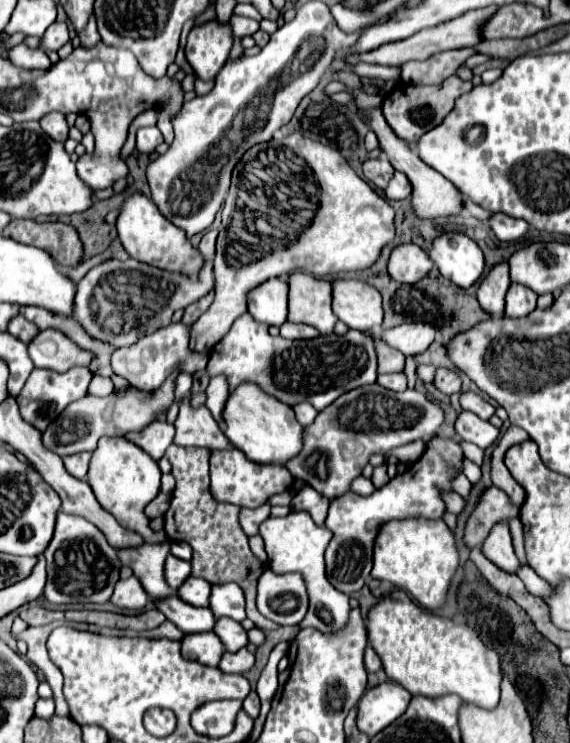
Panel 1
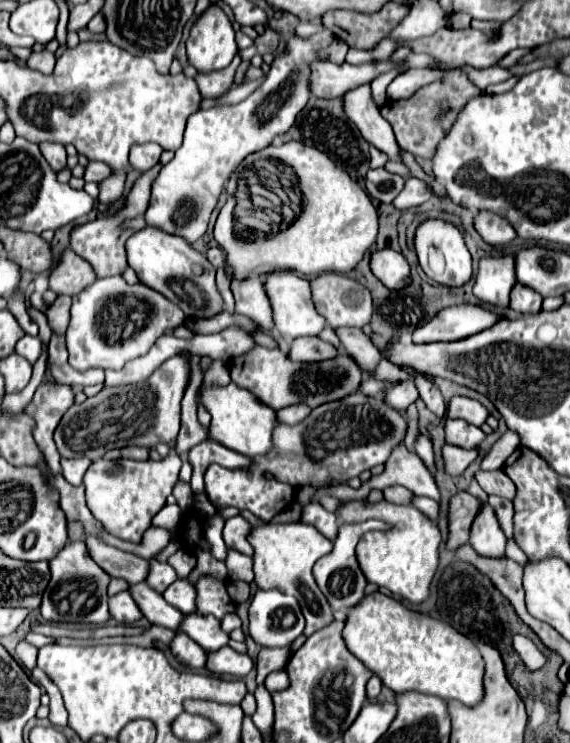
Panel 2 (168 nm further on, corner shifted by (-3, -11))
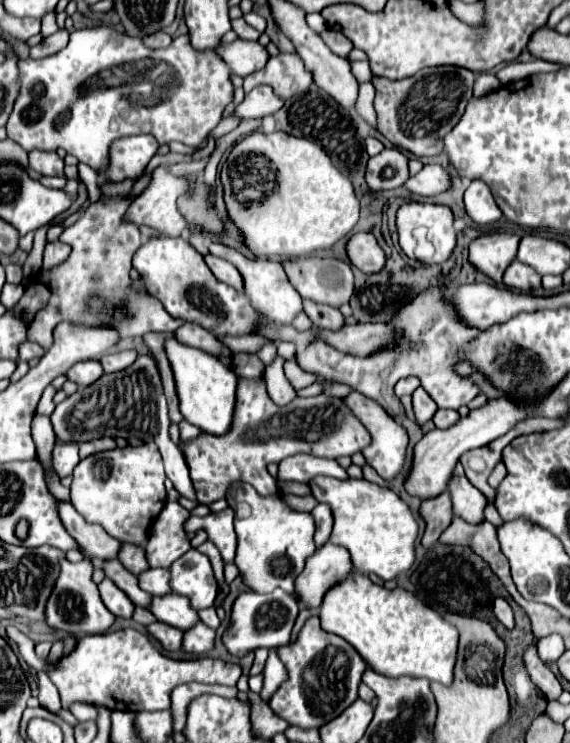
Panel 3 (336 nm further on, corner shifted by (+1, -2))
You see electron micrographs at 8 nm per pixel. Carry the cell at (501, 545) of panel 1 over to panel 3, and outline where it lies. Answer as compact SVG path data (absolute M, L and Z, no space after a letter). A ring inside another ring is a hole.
M453 477L449 483L449 491L457 517L465 519L471 525L479 525L485 521L487 499L475 485L469 483L467 477Z

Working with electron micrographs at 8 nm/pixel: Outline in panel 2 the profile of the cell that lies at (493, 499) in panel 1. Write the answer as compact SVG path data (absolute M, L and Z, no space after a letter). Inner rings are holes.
M459 492L449 500L449 538L445 542L447 550L457 550L469 540L471 524L479 512L481 502L467 492Z

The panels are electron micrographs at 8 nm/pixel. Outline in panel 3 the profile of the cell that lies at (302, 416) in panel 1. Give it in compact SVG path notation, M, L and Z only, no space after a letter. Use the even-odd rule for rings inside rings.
M277 355L273 359L273 363L265 367L267 393L273 399L273 403L277 403L277 405L289 405L297 397L297 391L291 387L289 379L283 373L283 363L285 363L285 359L281 355Z

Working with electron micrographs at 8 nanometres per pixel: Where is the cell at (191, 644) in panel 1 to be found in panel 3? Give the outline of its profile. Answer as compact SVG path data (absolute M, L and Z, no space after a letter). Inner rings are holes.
M153 623L147 627L147 631L161 641L161 645L167 649L167 651L179 651L181 645L183 645L183 631L179 631L177 627L171 627L167 623Z

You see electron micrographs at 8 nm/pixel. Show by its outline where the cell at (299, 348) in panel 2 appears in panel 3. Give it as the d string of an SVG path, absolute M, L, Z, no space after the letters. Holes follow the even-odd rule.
M433 287L431 291L423 291L419 299L403 307L403 311L399 311L399 315L393 319L393 325L403 329L403 335L407 335L407 349L399 347L399 351L379 351L379 355L373 355L373 357L355 357L355 355L341 353L327 343L313 341L305 349L297 351L295 361L305 371L317 373L323 379L347 383L355 387L359 393L379 401L395 421L401 421L405 417L405 409L399 397L393 393L393 387L401 377L409 377L409 375L415 375L421 379L421 385L433 397L437 407L459 409L463 405L469 405L469 401L479 395L479 387L469 379L455 375L453 365L459 361L459 349L463 347L463 343L473 339L479 333L479 329L463 327L459 319L451 319L451 311L445 313L441 309L443 299L445 297L439 287ZM419 341L423 343L423 347L415 349L413 343L419 343Z

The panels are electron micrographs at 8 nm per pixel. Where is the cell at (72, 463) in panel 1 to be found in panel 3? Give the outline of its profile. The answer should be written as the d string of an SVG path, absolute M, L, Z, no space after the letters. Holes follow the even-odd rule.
M57 443L53 451L53 467L59 477L67 477L73 473L79 463L79 447L75 443Z

